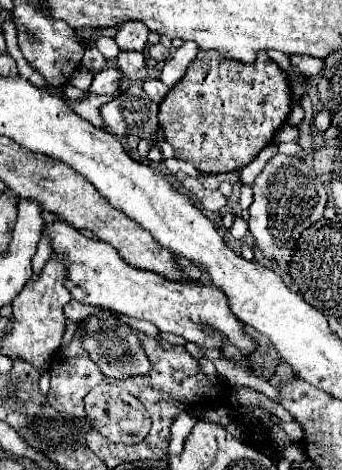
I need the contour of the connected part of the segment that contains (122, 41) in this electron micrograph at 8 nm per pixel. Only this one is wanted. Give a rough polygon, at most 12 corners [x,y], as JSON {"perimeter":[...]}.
{"perimeter":[[121,23],[115,41],[121,51],[143,51],[149,27]]}

